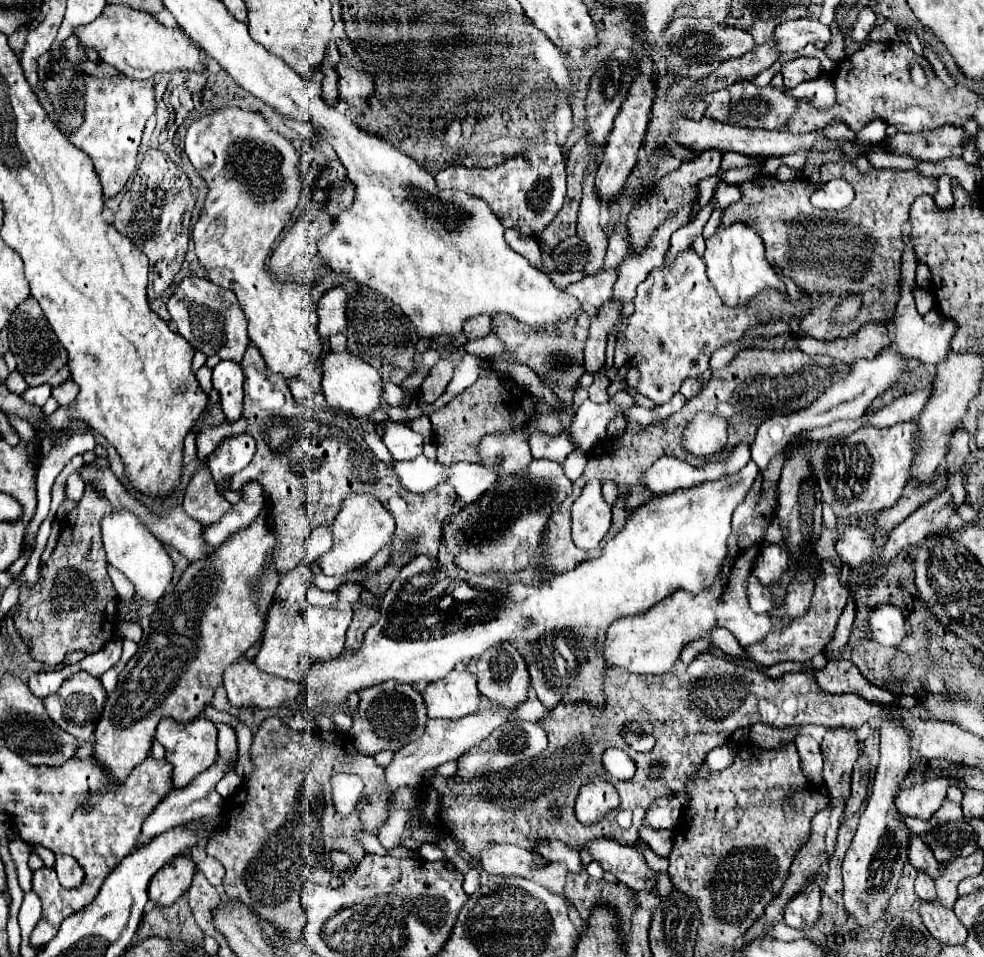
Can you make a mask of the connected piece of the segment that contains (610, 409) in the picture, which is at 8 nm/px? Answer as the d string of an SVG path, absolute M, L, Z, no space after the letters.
M587 399L577 409L575 421L571 423L571 429L565 429L565 433L575 443L575 449L589 451L593 445L597 445L603 439L603 431L607 427L607 423L617 413L623 413L623 409L619 409L619 407L611 405L611 403L597 405L597 403L593 403L593 401Z

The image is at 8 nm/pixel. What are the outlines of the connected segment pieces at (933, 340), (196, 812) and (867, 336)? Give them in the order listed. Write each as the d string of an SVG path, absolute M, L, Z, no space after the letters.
M908 220L903 225L903 239L906 246L906 251L903 255L902 274L903 281L901 285L901 299L895 307L895 345L899 345L899 353L903 353L905 357L917 357L923 363L941 363L945 361L945 357L949 355L949 345L951 345L951 337L957 331L959 323L953 317L945 317L943 315L943 325L927 325L923 321L923 317L917 313L915 309L915 301L913 301L913 289L915 289L915 269L917 269L917 257L913 251L913 243L911 243L911 222Z
M217 761L211 765L211 769L205 769L197 779L193 779L187 787L183 789L173 789L173 793L169 793L159 805L157 809L145 819L143 823L143 837L151 837L153 835L161 835L181 823L191 823L197 821L201 817L213 817L221 813L221 805L223 805L223 797L215 791L215 785L225 777L225 773L229 771L231 763L229 761Z
M865 323L853 337L819 341L815 337L799 337L799 349L807 355L829 355L843 363L857 359L875 359L887 345L887 327L883 323Z

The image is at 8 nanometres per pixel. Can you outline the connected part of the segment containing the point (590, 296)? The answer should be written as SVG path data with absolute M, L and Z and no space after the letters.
M601 269L597 275L587 275L579 283L569 285L565 291L577 297L581 303L601 307L613 297L613 285L617 281L617 269Z

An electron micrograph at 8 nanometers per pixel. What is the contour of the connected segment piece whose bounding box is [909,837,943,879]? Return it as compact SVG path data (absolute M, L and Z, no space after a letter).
M917 837L917 839L911 839L911 847L909 847L909 863L927 873L931 879L937 879L939 873L941 873L941 863L937 863L937 859L933 857L931 849Z

